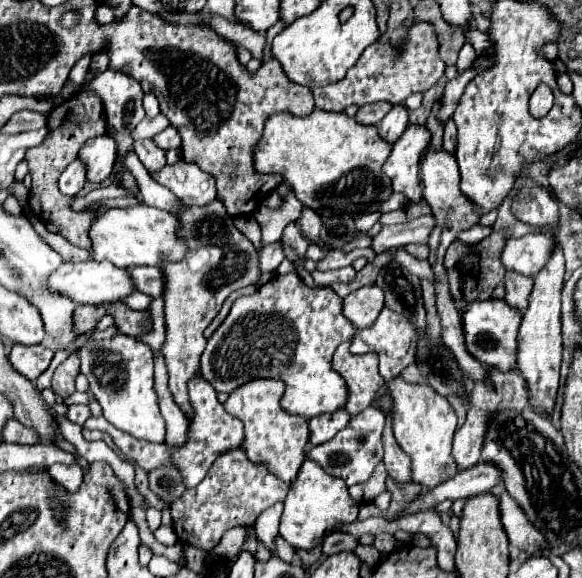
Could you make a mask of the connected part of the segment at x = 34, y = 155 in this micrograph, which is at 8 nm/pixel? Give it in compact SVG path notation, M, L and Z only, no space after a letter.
M88 71L86 79L82 83L82 91L74 93L64 103L60 103L60 107L54 107L50 111L46 139L38 147L32 147L32 149L26 151L26 161L28 161L30 177L32 177L32 189L30 189L30 207L32 207L32 211L40 219L46 219L46 221L52 221L54 225L60 225L62 237L66 237L72 245L82 247L82 249L88 249L88 245L90 245L88 229L90 229L96 213L92 213L92 211L74 213L68 207L70 197L62 195L60 189L58 189L58 175L68 167L70 161L76 159L80 147L90 137L106 135L106 115L104 115L102 99L98 99L98 95L94 95L94 91L88 87L88 83L94 77L96 75L92 71Z

